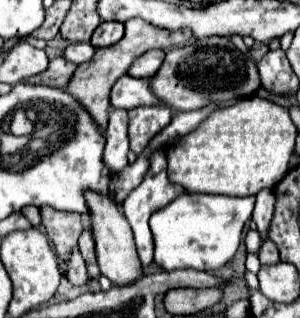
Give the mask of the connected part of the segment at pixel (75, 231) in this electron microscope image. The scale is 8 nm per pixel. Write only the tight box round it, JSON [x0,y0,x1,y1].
[41,206,83,268]

